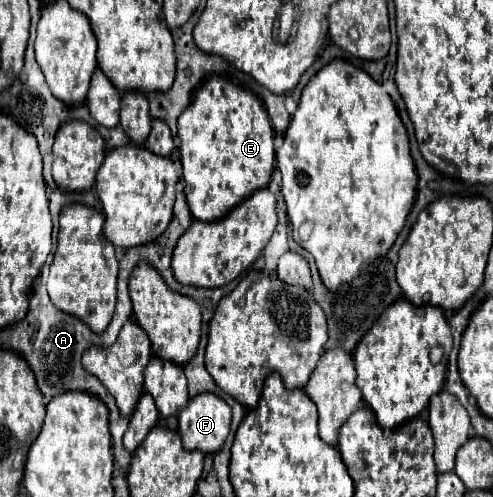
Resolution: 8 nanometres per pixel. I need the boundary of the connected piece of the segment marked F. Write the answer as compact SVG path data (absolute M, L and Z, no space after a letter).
M196 395L178 415L178 433L188 451L214 455L222 449L230 431L232 411L216 395Z

